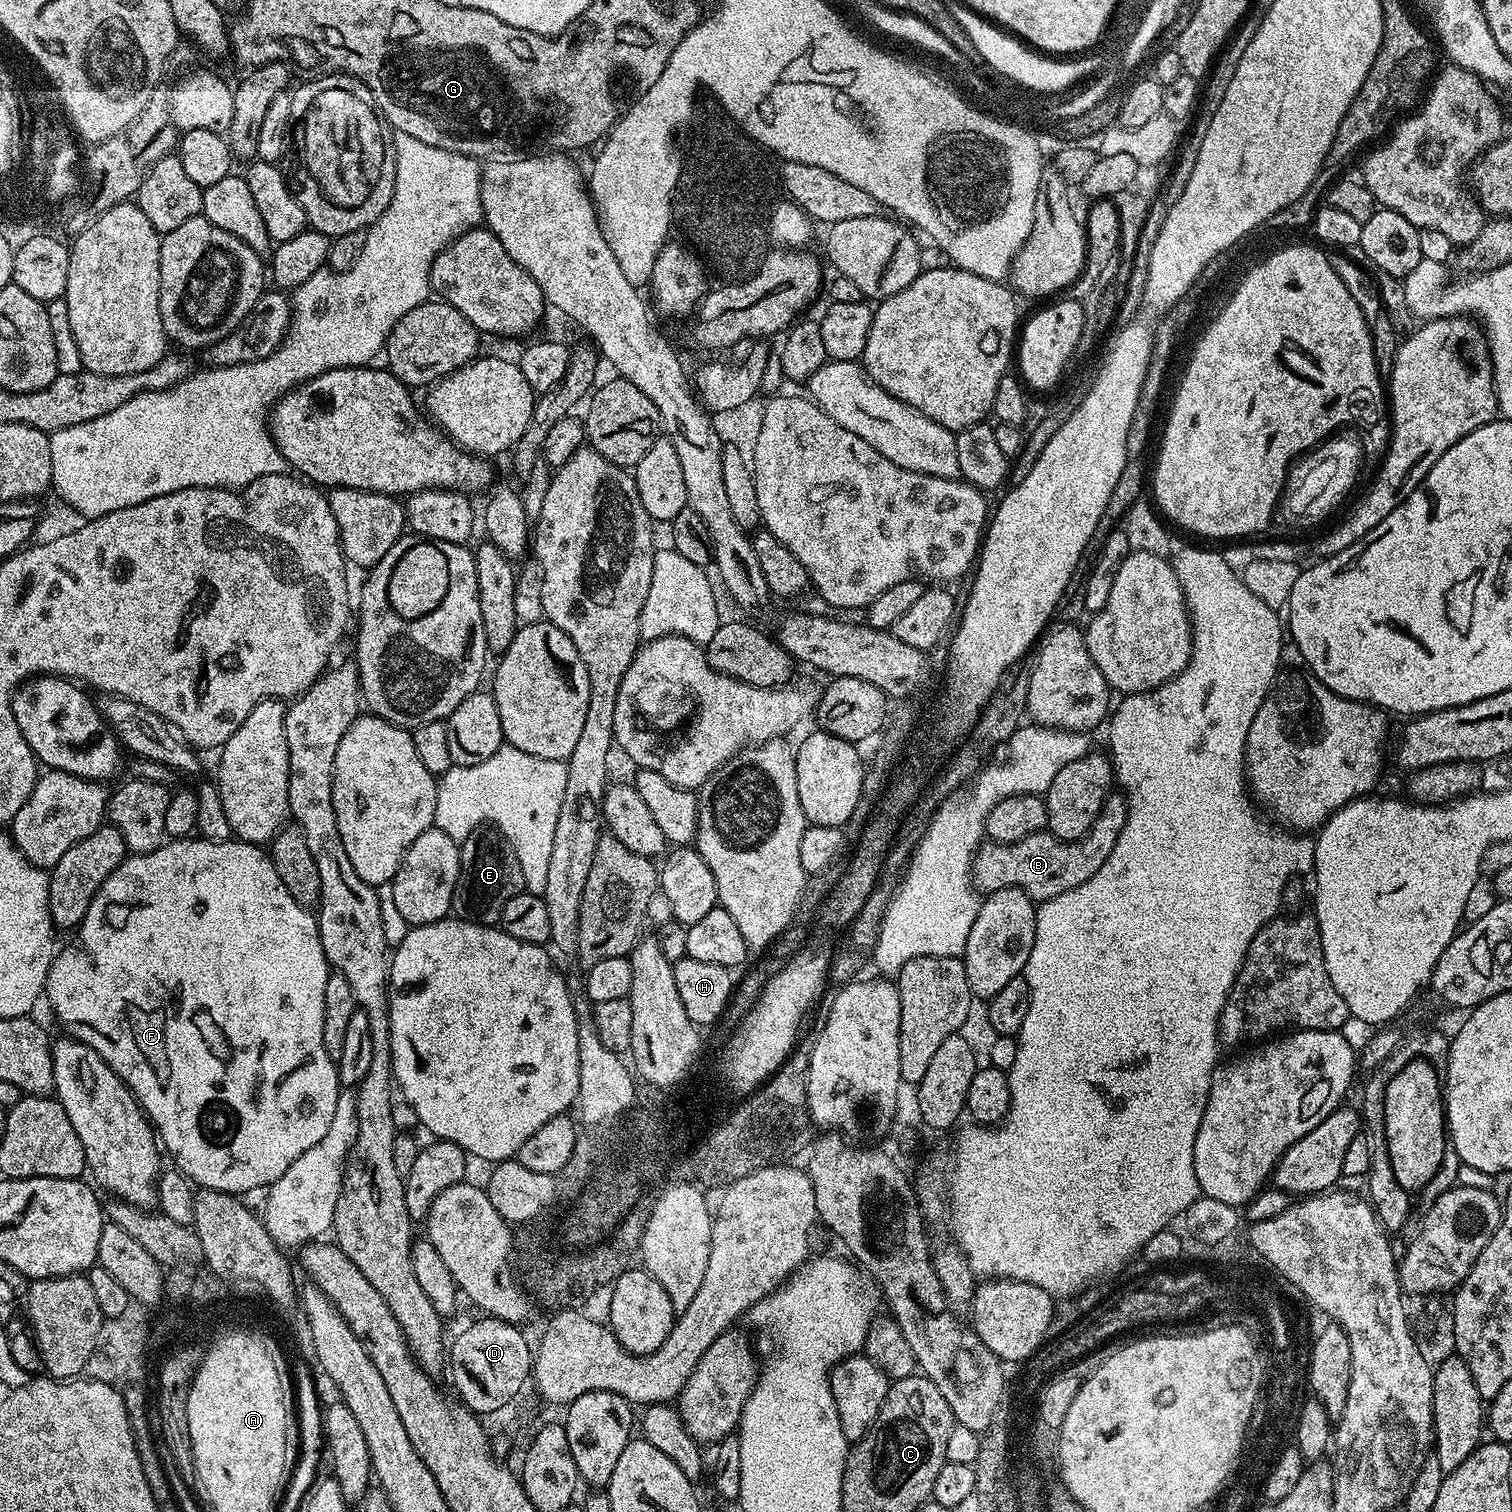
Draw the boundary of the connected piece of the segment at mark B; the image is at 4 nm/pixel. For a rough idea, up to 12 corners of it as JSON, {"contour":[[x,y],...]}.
{"contour":[[1112,794],[1081,840],[981,843],[971,882],[1050,902],[1110,858],[1128,817]]}

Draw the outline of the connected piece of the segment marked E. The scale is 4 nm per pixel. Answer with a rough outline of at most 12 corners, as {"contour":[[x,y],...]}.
{"contour":[[495,827],[460,844],[452,912],[499,925],[525,891],[522,866]]}

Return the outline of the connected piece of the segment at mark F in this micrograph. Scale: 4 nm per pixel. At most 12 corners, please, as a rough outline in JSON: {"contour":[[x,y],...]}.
{"contour":[[172,838],[44,983],[197,1189],[330,1130],[317,917]]}

